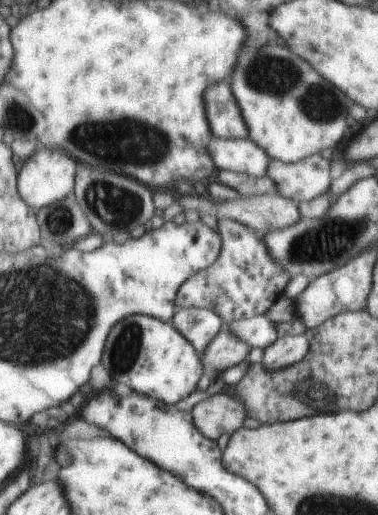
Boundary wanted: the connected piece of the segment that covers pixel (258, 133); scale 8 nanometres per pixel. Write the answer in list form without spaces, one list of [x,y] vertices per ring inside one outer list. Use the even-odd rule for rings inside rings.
[[[271,33],[259,39],[253,37],[249,43],[243,41],[243,51],[232,67],[235,71],[230,75],[230,91],[235,91],[234,100],[246,123],[246,137],[271,160],[289,163],[337,145],[345,133],[345,115],[352,101],[281,45],[280,41],[271,41]]]

